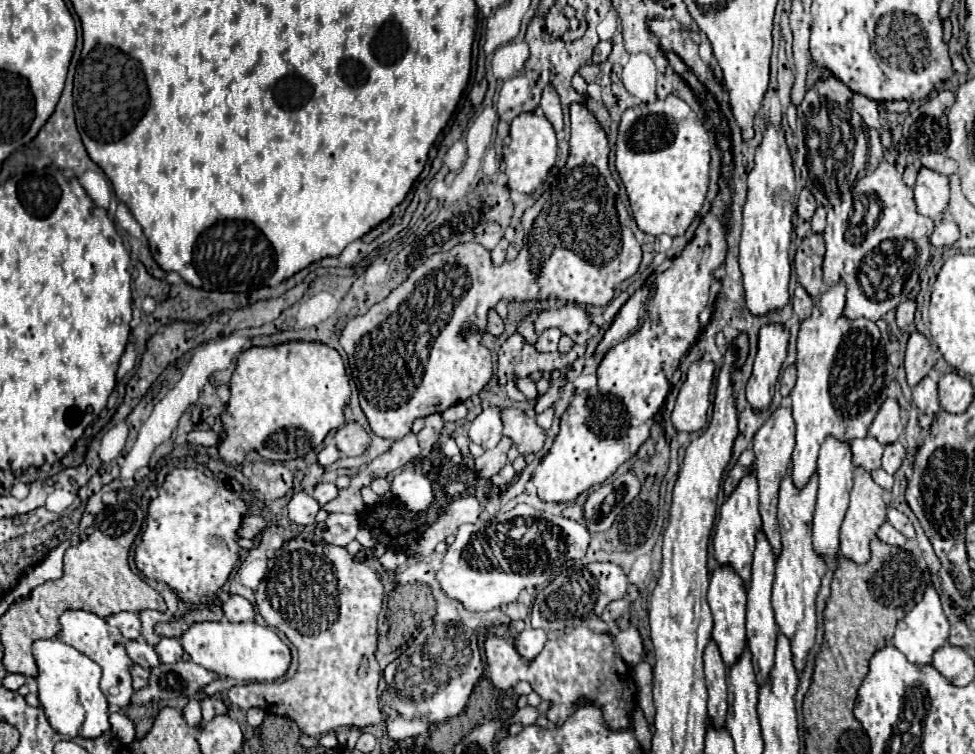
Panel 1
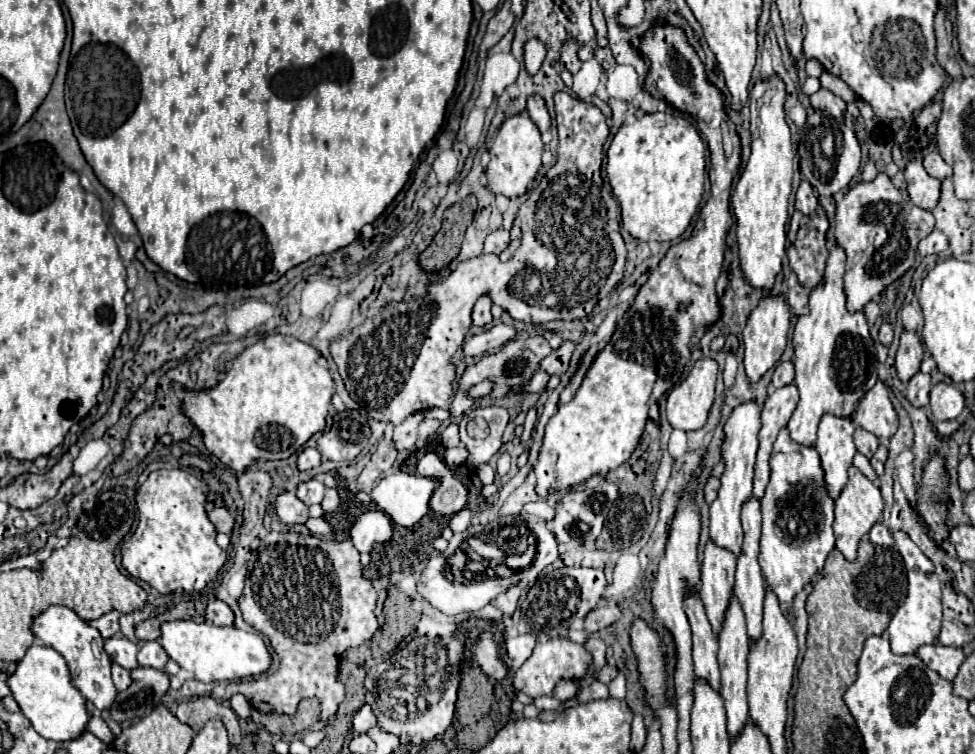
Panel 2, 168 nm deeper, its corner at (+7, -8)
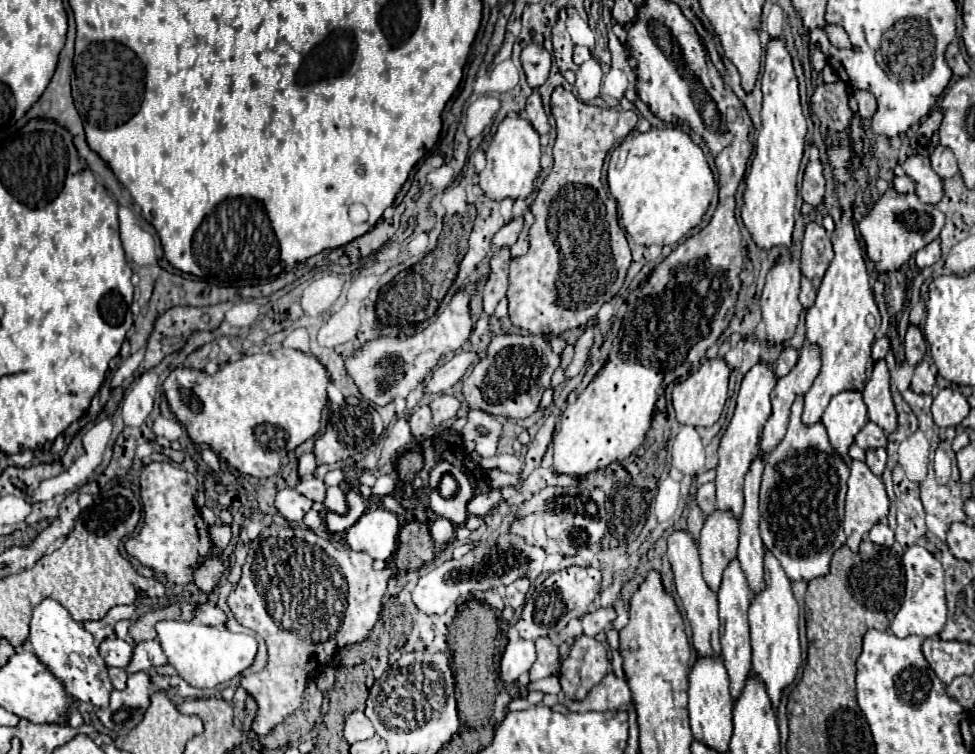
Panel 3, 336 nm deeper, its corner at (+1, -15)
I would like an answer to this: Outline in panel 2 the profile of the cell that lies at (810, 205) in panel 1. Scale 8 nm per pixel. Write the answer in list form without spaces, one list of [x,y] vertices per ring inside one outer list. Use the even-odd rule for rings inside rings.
[[[802,181],[796,191],[796,209],[804,215],[810,215],[818,207],[818,197],[808,181]]]

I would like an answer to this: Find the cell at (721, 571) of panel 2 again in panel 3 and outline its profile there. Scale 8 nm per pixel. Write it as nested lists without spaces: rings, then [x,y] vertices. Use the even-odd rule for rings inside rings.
[[[712,512],[700,532],[700,560],[702,574],[712,592],[718,592],[722,584],[722,572],[726,564],[736,558],[738,550],[738,522],[730,512]]]

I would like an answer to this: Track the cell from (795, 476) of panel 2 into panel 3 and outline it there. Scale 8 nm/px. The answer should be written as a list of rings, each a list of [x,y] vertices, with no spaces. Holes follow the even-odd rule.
[[[796,398],[790,414],[788,432],[766,460],[762,490],[760,490],[760,532],[762,532],[764,548],[778,558],[790,582],[798,582],[798,580],[810,582],[818,576],[826,576],[826,572],[830,572],[830,560],[834,552],[846,544],[846,534],[842,532],[842,512],[844,512],[846,480],[850,468],[830,446],[822,422],[814,426],[802,424],[800,420],[802,404],[804,400]]]

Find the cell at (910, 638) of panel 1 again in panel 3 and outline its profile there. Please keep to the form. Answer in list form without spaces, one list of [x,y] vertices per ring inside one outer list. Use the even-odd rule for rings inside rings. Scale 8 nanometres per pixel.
[[[922,546],[906,548],[902,556],[906,570],[906,594],[904,604],[890,624],[890,630],[898,638],[916,634],[920,638],[936,638],[946,624],[946,598],[944,598],[944,568],[942,564]]]

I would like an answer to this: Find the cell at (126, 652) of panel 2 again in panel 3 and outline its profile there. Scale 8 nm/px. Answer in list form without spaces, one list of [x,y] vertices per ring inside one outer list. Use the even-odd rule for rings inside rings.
[[[106,638],[104,642],[100,642],[98,650],[108,666],[118,666],[118,668],[126,668],[126,664],[130,664],[130,656],[134,652],[132,646],[120,638]]]

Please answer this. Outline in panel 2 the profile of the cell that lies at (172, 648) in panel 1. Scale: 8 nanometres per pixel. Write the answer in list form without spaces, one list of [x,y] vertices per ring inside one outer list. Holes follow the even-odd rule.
[[[144,641],[144,645],[140,647],[136,659],[138,659],[138,665],[142,665],[142,667],[164,669],[164,665],[168,661],[168,655],[164,653],[164,649],[158,641]]]

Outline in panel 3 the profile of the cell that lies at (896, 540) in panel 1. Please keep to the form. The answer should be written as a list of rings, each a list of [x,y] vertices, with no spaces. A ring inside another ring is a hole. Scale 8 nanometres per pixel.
[[[876,524],[872,530],[870,530],[870,540],[874,544],[880,544],[880,546],[892,546],[894,544],[894,532],[890,530],[888,524]]]

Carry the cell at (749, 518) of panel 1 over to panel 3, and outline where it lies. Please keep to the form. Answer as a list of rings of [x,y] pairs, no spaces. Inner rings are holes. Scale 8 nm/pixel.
[[[756,364],[742,380],[740,392],[738,392],[738,400],[736,400],[736,408],[732,414],[732,420],[720,440],[720,448],[718,448],[718,466],[716,466],[716,494],[718,494],[718,508],[722,512],[732,512],[732,516],[736,520],[740,520],[742,516],[742,504],[744,504],[744,496],[742,496],[742,484],[744,484],[744,476],[750,470],[750,464],[754,462],[754,456],[758,456],[758,444],[762,438],[762,428],[766,424],[766,420],[770,418],[770,392],[776,386],[776,378],[774,372],[764,366],[764,364]]]

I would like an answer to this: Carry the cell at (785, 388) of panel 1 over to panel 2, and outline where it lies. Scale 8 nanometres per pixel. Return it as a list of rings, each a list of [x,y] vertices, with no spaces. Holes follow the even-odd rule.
[[[782,361],[776,365],[774,375],[772,375],[772,383],[774,387],[784,387],[788,383],[794,381],[794,363],[792,361]]]

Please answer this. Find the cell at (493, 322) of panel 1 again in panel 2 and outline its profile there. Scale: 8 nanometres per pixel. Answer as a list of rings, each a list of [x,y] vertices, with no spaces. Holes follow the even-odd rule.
[[[482,295],[476,305],[474,305],[474,311],[472,311],[472,321],[474,325],[478,327],[484,327],[492,321],[492,313],[490,313],[490,307],[492,307],[492,299],[490,295]]]

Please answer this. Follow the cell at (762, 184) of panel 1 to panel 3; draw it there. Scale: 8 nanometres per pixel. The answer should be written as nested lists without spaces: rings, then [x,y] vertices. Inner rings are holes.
[[[770,40],[766,52],[766,66],[762,74],[762,128],[756,138],[756,156],[752,160],[746,190],[742,196],[742,220],[752,240],[760,250],[774,246],[788,248],[792,244],[794,204],[796,204],[796,176],[804,152],[806,118],[798,98],[798,82],[792,68],[792,58],[782,40]]]

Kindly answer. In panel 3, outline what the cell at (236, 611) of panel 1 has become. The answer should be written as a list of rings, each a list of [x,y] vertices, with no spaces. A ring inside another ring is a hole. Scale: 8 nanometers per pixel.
[[[204,604],[200,608],[200,618],[198,620],[206,626],[224,626],[226,624],[226,614],[216,604]]]

